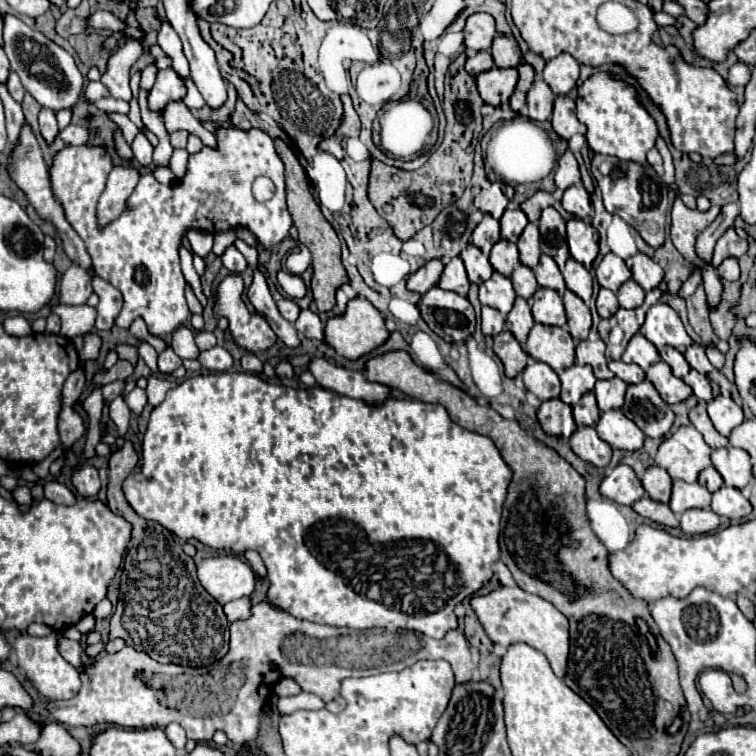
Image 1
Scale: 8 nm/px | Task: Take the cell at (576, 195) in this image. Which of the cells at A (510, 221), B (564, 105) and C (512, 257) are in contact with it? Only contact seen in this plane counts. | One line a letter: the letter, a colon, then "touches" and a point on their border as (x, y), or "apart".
A: apart
B: apart
C: apart

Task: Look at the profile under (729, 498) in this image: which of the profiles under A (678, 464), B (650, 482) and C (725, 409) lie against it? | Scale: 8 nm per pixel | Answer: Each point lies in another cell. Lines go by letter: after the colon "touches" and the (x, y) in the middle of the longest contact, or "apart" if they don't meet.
A: apart
B: apart
C: apart

